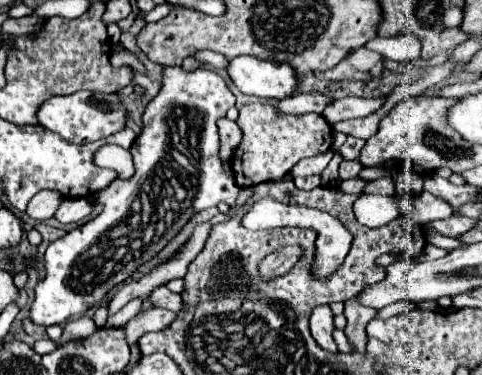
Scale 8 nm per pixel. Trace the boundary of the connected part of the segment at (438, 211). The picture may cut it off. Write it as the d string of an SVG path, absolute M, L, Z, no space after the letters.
M422 192L420 196L404 196L402 208L418 224L426 224L432 220L444 220L452 214L452 208L444 200L432 196L430 192Z

